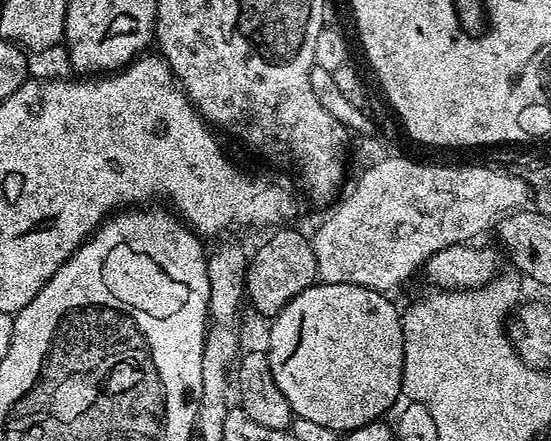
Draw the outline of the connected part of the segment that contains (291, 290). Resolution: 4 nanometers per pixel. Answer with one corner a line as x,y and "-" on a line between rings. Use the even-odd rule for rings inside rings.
276,228
260,247
251,251
248,262
248,275
246,285
247,301
252,301
252,306
260,314
275,316
306,288
310,288
316,281
316,261
314,248
309,235
299,234
296,230

